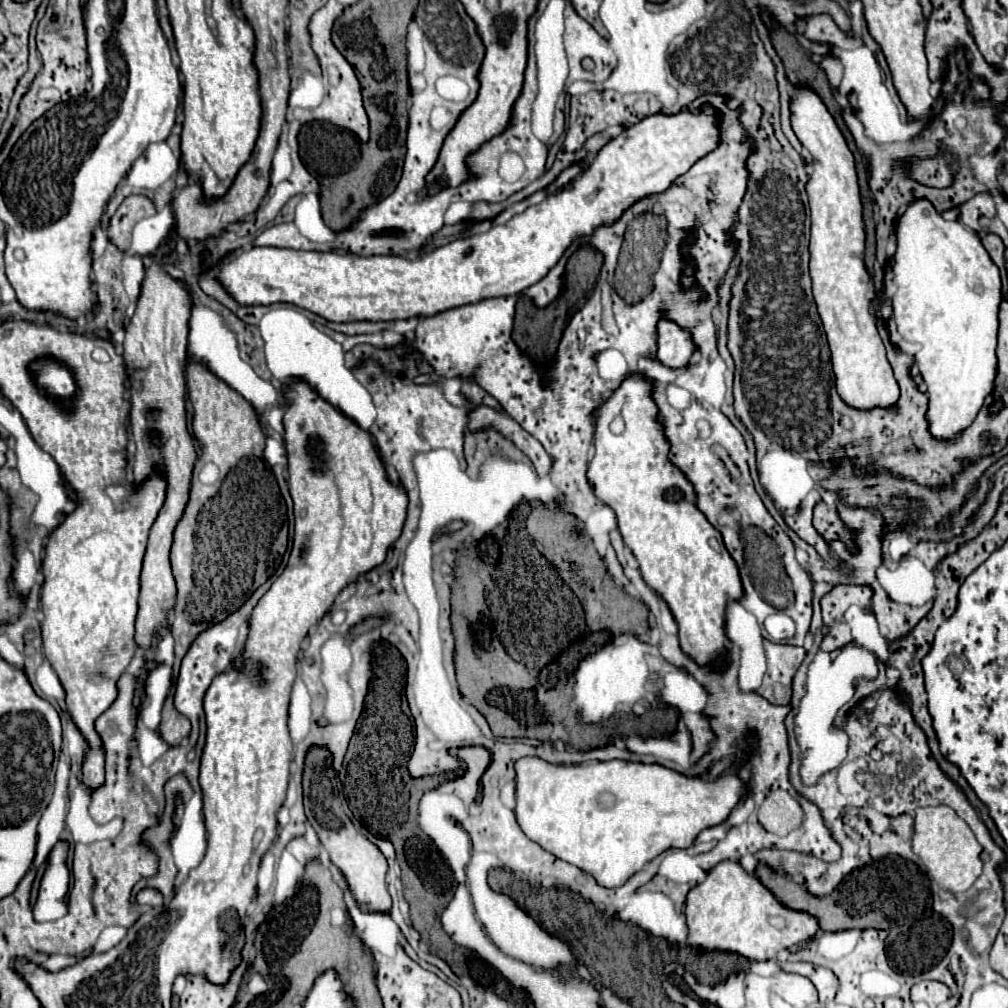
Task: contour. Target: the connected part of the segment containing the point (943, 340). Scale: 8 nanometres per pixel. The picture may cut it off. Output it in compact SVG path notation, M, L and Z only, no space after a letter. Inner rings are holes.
M921 199L911 203L897 223L893 273L893 283L897 287L893 295L893 311L899 333L905 341L919 345L915 363L927 383L929 431L937 439L951 439L973 423L985 397L991 395L993 379L997 377L997 315L1003 301L999 269L989 259L979 235L959 225L959 221L945 221L927 199Z

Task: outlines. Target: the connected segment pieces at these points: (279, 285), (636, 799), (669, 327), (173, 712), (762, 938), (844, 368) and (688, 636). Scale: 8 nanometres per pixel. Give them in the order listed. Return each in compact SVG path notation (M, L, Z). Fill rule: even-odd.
M705 105L701 113L681 111L677 115L651 115L637 125L627 127L617 139L609 141L591 165L575 177L567 187L547 193L539 205L527 207L523 213L513 215L507 223L493 225L485 233L459 237L443 247L423 253L417 259L407 259L401 255L349 255L335 251L297 251L279 247L253 247L243 251L239 257L227 261L217 271L217 281L239 305L273 305L291 303L295 307L307 309L321 315L327 321L393 321L393 319L413 319L431 317L441 311L461 307L465 303L477 303L489 297L517 295L523 289L541 281L551 267L561 259L565 249L579 237L589 237L597 227L613 225L623 211L633 207L643 197L665 191L679 175L689 171L695 161L711 153L719 143L719 123L713 119L715 111Z
M537 757L519 759L515 763L515 771L515 815L523 833L531 841L539 843L545 851L593 875L597 883L601 883L601 887L609 889L625 885L625 881L631 875L641 871L645 863L649 863L663 851L691 847L695 837L705 827L723 823L743 797L743 781L737 773L721 775L717 781L709 783L701 777L685 777L661 765L643 765L631 761L589 761L583 765L549 765Z
M661 319L657 325L657 343L657 359L667 367L687 365L695 351L691 335L667 319Z
M167 699L161 711L161 725L159 725L159 735L161 739L175 747L183 741L183 737L187 737L191 731L191 723L189 719L185 719L175 707L173 707L173 699Z
M721 861L707 873L703 883L689 891L685 919L689 929L687 947L737 953L749 961L773 959L781 949L791 949L801 941L809 941L819 929L815 917L783 907L759 879L747 875L737 861Z
M805 85L791 89L791 127L801 145L813 155L813 173L807 181L811 207L811 279L813 297L831 347L831 363L841 399L857 409L889 407L899 399L899 387L877 333L877 315L871 307L875 287L865 267L865 229L853 153L821 97Z
M629 377L629 379L623 381L623 385L605 401L605 405L595 413L595 417L597 417L597 423L595 423L595 455L593 455L593 459L591 459L591 463L589 463L589 469L587 469L587 477L589 477L589 481L595 485L595 495L597 495L601 501L605 501L605 503L617 513L619 531L621 531L621 535L623 535L625 545L633 551L635 559L639 561L639 569L641 569L641 575L643 575L645 583L669 605L669 609L671 609L671 613L673 613L673 617L675 617L675 621L677 621L677 625L679 625L679 639L681 639L683 651L685 651L687 655L691 655L699 665L705 665L705 663L711 663L713 659L723 657L723 655L725 655L725 641L727 641L725 631L723 631L725 607L727 607L729 601L737 601L737 599L743 595L739 571L737 571L737 565L733 563L731 555L725 551L725 547L723 547L723 543L721 543L721 533L719 533L719 531L705 519L705 515L697 509L693 485L691 485L691 483L685 479L685 475L667 459L669 443L667 443L665 435L663 435L663 427L657 423L657 405L655 405L653 399L651 399L651 381L649 381L649 379L643 379L643 377ZM615 419L621 419L623 425L625 425L623 433L619 433L619 435L611 431L611 423L613 423ZM709 539L717 539L717 541L719 541L719 545L721 545L719 551L709 545Z

